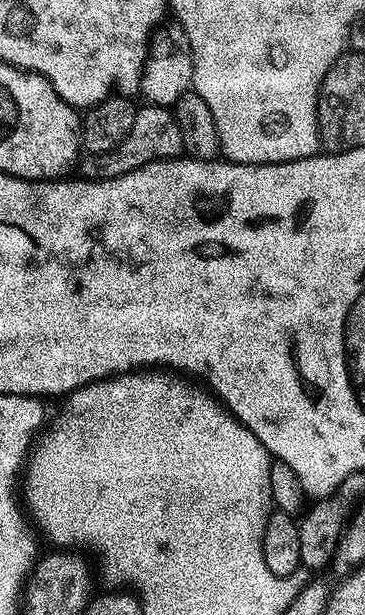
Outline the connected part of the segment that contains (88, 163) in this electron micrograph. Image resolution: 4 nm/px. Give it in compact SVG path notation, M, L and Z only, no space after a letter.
M147 103L136 111L136 122L132 122L132 130L128 130L128 138L120 142L110 152L102 152L98 156L83 159L80 164L81 175L87 180L107 180L120 178L120 174L128 174L148 162L157 160L177 160L183 155L180 126L176 122L173 111L169 107Z

